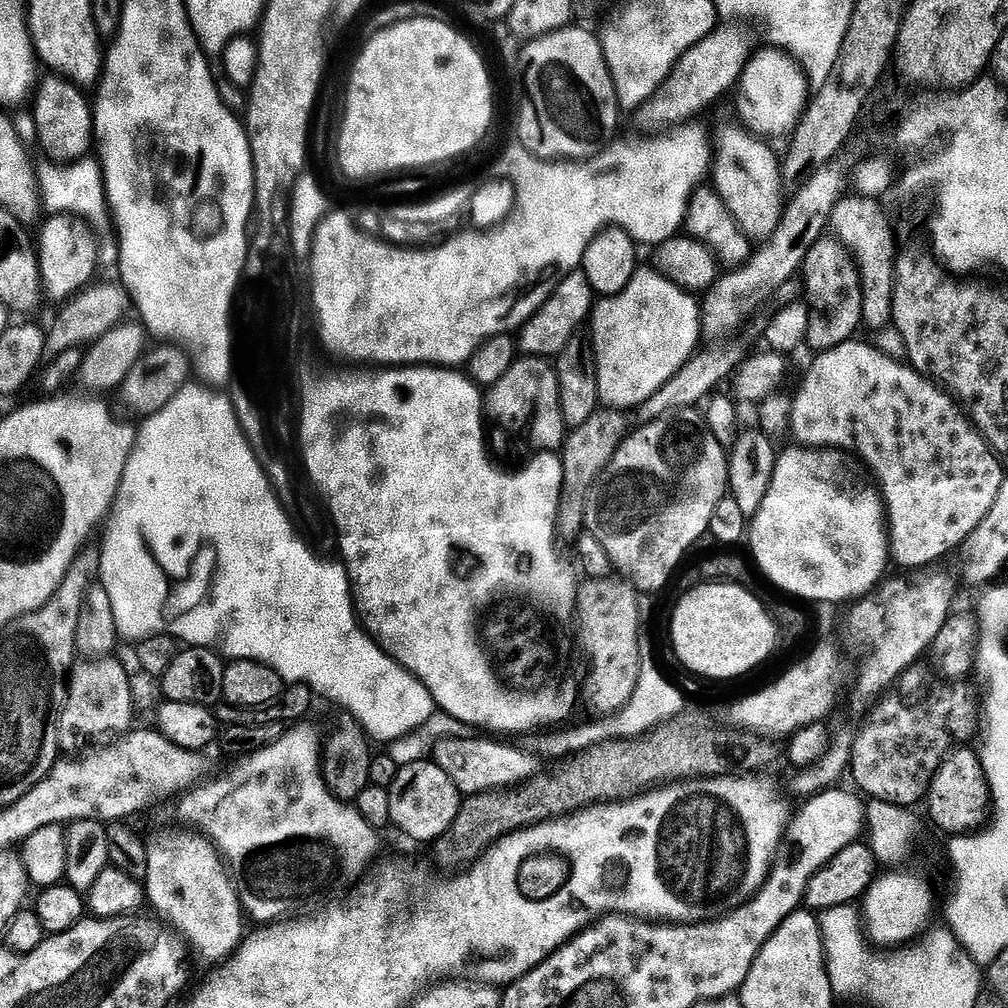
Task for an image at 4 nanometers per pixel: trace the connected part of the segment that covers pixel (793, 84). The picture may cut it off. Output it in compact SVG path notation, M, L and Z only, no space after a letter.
M767 46L755 53L752 59L744 67L744 73L740 75L738 93L740 92L740 101L737 102L736 108L740 111L740 116L744 119L743 127L747 131L755 134L760 138L773 138L772 136L787 137L796 129L801 116L804 115L805 107L810 99L810 81L804 69L788 54L776 46Z

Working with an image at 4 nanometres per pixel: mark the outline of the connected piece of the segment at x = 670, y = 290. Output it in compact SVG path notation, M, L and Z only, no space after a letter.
M641 267L636 271L634 278L630 278L626 290L597 299L592 309L590 343L592 355L596 358L598 394L601 405L612 410L639 408L642 402L646 402L646 398L650 398L650 394L666 386L666 382L674 378L677 370L692 359L698 348L696 343L702 340L700 304L697 297L674 286L674 282L670 282L651 267L648 268Z

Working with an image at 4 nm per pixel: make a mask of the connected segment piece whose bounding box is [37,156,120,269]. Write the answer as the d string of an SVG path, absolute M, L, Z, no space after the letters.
M86 156L70 165L46 162L37 169L41 199L45 209L52 214L68 212L82 216L97 235L99 246L99 265L117 267L120 260L119 237L115 233L111 209L108 207L107 192L104 184L103 165L92 156Z

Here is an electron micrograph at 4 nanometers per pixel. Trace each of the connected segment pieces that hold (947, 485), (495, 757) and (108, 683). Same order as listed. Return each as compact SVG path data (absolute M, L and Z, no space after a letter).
M853 338L846 341L842 346L838 346L829 352L819 353L815 357L816 361L808 368L808 373L804 376L804 381L800 384L800 389L792 396L792 427L791 435L797 436L801 445L810 448L834 448L843 450L845 453L853 454L857 452L862 459L868 463L870 471L876 475L875 483L883 499L886 509L886 523L890 529L890 556L904 568L924 568L927 564L932 564L935 560L940 560L943 556L948 556L957 551L963 545L964 540L976 527L990 514L990 506L994 506L994 498L998 498L998 490L1002 490L1002 482L1006 478L1006 470L1001 466L999 458L992 447L984 441L984 436L977 430L975 424L968 419L968 413L963 407L941 385L935 380L929 380L921 372L907 363L890 358L882 354L871 343L859 344L859 339Z
M456 736L453 740L440 740L436 749L430 753L431 759L446 774L450 774L450 782L460 791L461 797L476 796L479 792L492 792L495 788L511 787L536 774L538 760L535 756L524 753L511 743L499 744L499 739L463 740Z
M84 658L74 663L66 681L66 699L60 709L61 745L74 743L79 732L116 734L121 730L131 729L131 724L132 680L116 658Z

